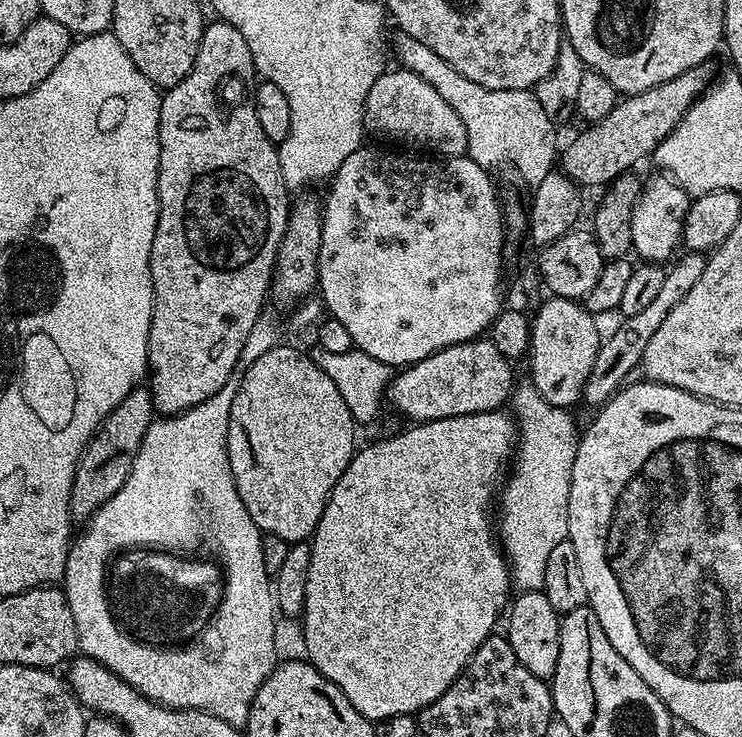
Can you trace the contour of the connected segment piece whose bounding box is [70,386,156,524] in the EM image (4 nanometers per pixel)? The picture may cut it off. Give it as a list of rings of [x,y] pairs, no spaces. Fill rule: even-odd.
[[[137,386],[97,429],[80,456],[71,484],[70,510],[75,523],[82,524],[90,520],[97,509],[122,488],[155,414],[151,391],[147,387]]]

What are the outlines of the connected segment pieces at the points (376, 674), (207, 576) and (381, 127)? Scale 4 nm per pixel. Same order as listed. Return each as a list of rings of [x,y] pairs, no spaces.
[[[507,411],[475,412],[454,418],[438,418],[413,423],[412,428],[385,440],[376,440],[359,449],[346,466],[342,478],[334,486],[316,531],[310,537],[310,574],[306,578],[306,602],[302,613],[304,620],[304,648],[306,659],[362,714],[370,721],[394,718],[398,714],[411,716],[419,714],[430,702],[434,702],[446,692],[458,678],[458,674],[468,664],[468,660],[486,642],[488,636],[497,631],[496,619],[509,607],[510,569],[508,561],[498,543],[494,531],[494,501],[498,489],[505,483],[506,469],[514,456],[518,444],[518,428]]]
[[[161,550],[121,551],[106,575],[106,593],[117,621],[143,644],[183,646],[199,637],[224,596],[219,564]]]
[[[384,71],[378,82],[370,86],[370,94],[366,94],[364,103],[365,129],[371,135],[373,132],[384,140],[393,140],[396,143],[393,145],[420,154],[431,154],[436,158],[465,155],[468,146],[466,128],[453,107],[434,90],[434,86],[423,81],[418,74],[395,71]]]

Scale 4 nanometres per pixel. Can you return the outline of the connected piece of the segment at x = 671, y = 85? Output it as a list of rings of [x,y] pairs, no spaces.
[[[711,63],[699,64],[697,68],[691,68],[678,74],[678,78],[670,78],[670,82],[662,82],[650,90],[639,92],[637,96],[624,96],[614,106],[614,110],[610,110],[610,114],[606,114],[606,118],[602,118],[597,124],[588,124],[585,127],[585,132],[578,133],[569,142],[565,152],[563,149],[564,165],[562,165],[562,171],[564,175],[575,180],[580,186],[585,186],[584,184],[607,186],[614,178],[618,178],[624,172],[633,171],[639,160],[644,160],[647,156],[649,159],[655,153],[657,146],[669,136],[674,130],[674,126],[678,126],[678,122],[682,122],[682,118],[690,110],[690,106],[694,106],[698,97],[708,91],[714,80],[712,67]]]

